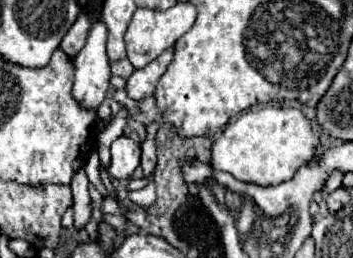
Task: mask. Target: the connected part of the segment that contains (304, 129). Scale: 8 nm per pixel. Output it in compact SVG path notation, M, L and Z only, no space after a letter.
M270 101L257 110L247 110L235 118L219 140L213 144L211 166L233 174L237 180L273 186L287 182L293 174L313 160L319 152L319 136L311 128L311 120L299 110L281 106L279 101Z

